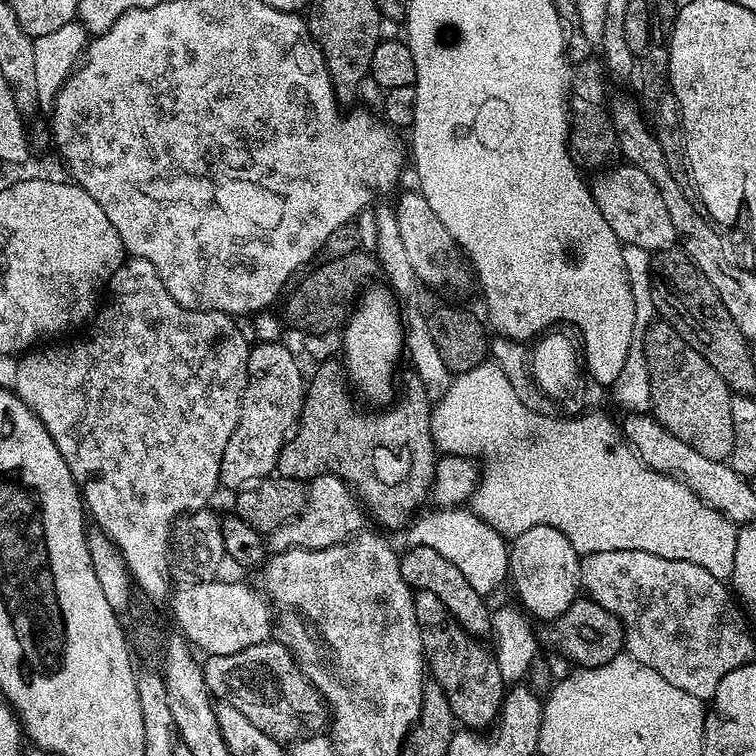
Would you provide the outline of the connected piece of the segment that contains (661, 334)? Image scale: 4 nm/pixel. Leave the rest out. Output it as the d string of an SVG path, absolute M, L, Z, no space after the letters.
M657 319L643 329L646 366L650 370L650 409L656 415L656 424L674 434L686 446L698 450L702 458L727 461L734 446L734 426L730 418L733 391L726 381L670 326Z

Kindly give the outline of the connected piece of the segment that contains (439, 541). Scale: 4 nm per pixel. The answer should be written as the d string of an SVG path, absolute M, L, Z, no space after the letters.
M436 510L433 516L425 520L417 519L412 527L407 529L406 535L411 547L418 548L429 544L430 550L438 550L442 558L450 558L466 582L474 586L474 590L491 594L503 580L506 580L506 540L498 536L492 528L486 526L471 510Z

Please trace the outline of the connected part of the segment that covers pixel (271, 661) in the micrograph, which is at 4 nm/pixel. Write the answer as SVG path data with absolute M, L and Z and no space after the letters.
M269 638L258 646L246 646L238 654L208 656L202 667L204 681L213 697L221 704L234 706L276 741L288 742L303 732L323 733L329 723L328 702L321 698L306 674L302 674L292 652L279 639Z

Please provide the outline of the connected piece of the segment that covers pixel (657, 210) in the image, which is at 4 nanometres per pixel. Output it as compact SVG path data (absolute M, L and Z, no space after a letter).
M620 162L597 176L600 177L590 184L592 197L598 210L602 210L602 218L610 222L610 230L614 230L621 244L642 246L642 250L655 254L677 243L674 222L670 222L670 213L662 203L662 194L658 194L658 186L654 186L654 182L650 182L642 170L633 164Z

